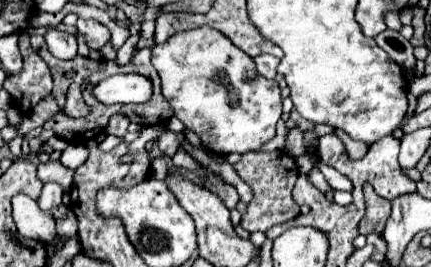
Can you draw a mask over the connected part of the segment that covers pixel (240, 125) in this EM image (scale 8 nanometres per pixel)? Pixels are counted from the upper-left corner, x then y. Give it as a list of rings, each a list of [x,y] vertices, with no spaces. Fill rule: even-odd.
[[[201,27],[177,33],[153,47],[151,63],[161,77],[161,92],[175,111],[175,117],[187,129],[195,131],[209,151],[221,155],[237,151],[243,155],[275,137],[275,125],[281,117],[279,85],[263,79],[253,59],[221,31]]]

